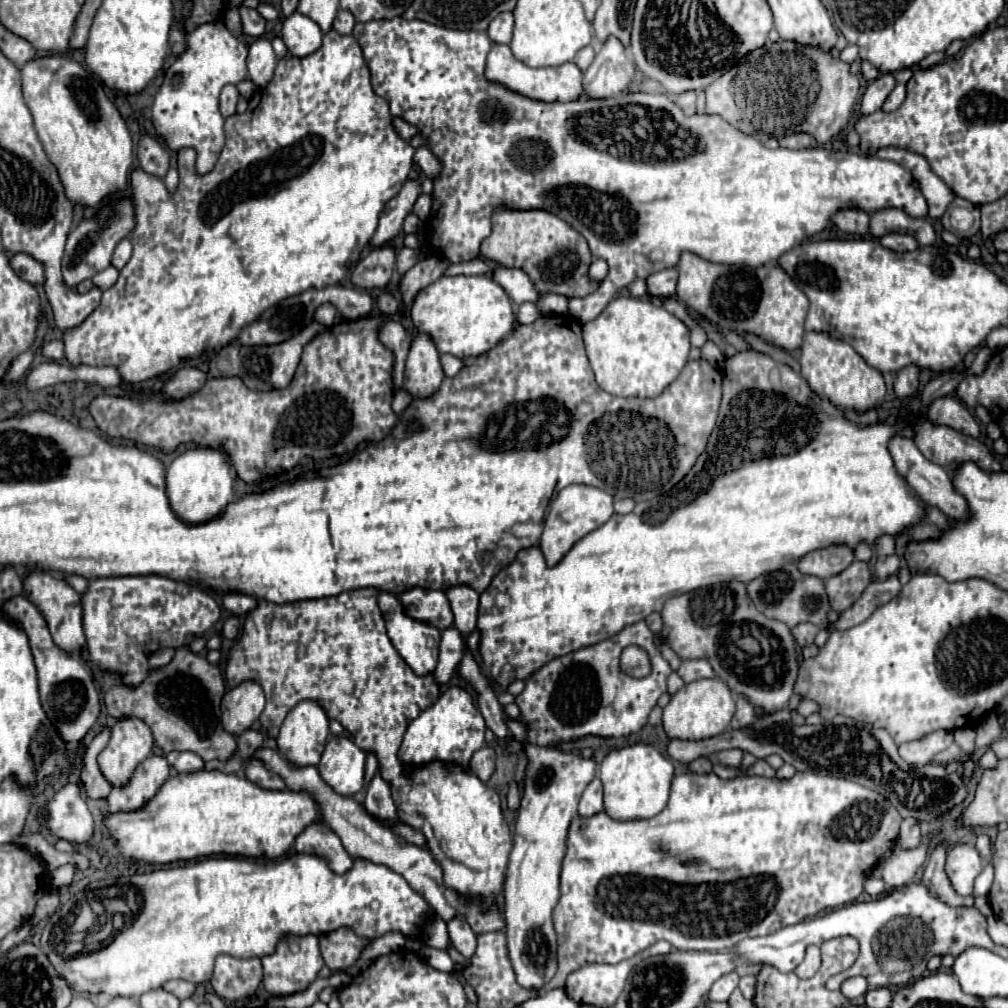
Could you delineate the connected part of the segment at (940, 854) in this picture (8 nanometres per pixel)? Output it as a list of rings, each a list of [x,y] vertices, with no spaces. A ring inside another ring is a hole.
[[[937,847],[929,861],[927,861],[927,867],[925,867],[925,873],[923,873],[923,885],[929,889],[929,893],[937,899],[941,899],[943,903],[947,905],[971,905],[973,899],[971,897],[961,897],[955,893],[947,873],[945,873],[945,849],[943,847]]]

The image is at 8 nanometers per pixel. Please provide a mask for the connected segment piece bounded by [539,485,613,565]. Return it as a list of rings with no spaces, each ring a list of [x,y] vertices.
[[[569,485],[559,491],[545,519],[543,535],[541,535],[541,551],[545,555],[547,565],[555,565],[561,557],[587,533],[601,527],[613,515],[613,497],[591,485]]]

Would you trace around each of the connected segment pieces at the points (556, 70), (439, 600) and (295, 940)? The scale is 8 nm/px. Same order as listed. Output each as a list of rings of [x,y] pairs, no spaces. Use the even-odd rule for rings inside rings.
[[[493,45],[487,57],[487,69],[485,75],[489,81],[503,83],[505,87],[513,89],[515,93],[521,93],[525,97],[533,97],[537,101],[575,101],[581,97],[583,91],[583,73],[577,69],[575,63],[563,63],[559,67],[545,67],[545,69],[533,69],[515,59],[509,45]]]
[[[409,589],[399,595],[403,603],[405,615],[415,621],[425,621],[427,625],[437,627],[439,631],[453,625],[453,613],[449,607],[449,599],[443,591],[435,589]]]
[[[305,935],[305,937],[287,937],[279,941],[277,951],[273,955],[263,957],[263,985],[271,995],[293,995],[305,991],[323,969],[325,961],[319,953],[317,937]]]

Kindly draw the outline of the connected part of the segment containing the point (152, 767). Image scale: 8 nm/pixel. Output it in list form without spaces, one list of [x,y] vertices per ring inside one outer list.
[[[149,755],[137,769],[133,771],[133,777],[125,783],[125,787],[113,787],[113,791],[107,797],[109,813],[117,811],[135,811],[143,807],[167,781],[169,777],[169,763],[165,757]]]

